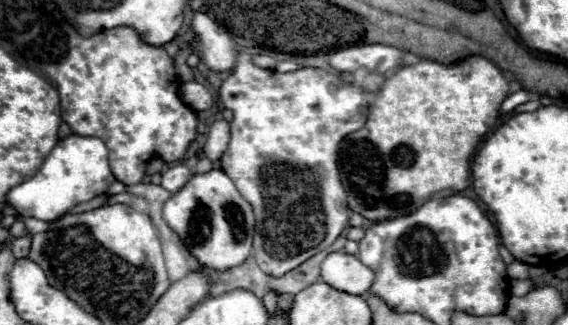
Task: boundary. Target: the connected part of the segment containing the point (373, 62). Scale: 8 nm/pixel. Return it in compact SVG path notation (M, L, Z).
M372 43L372 45L354 45L348 49L340 49L330 53L330 65L336 71L356 71L360 67L366 67L374 73L386 75L390 69L394 69L400 63L402 51L392 45Z

